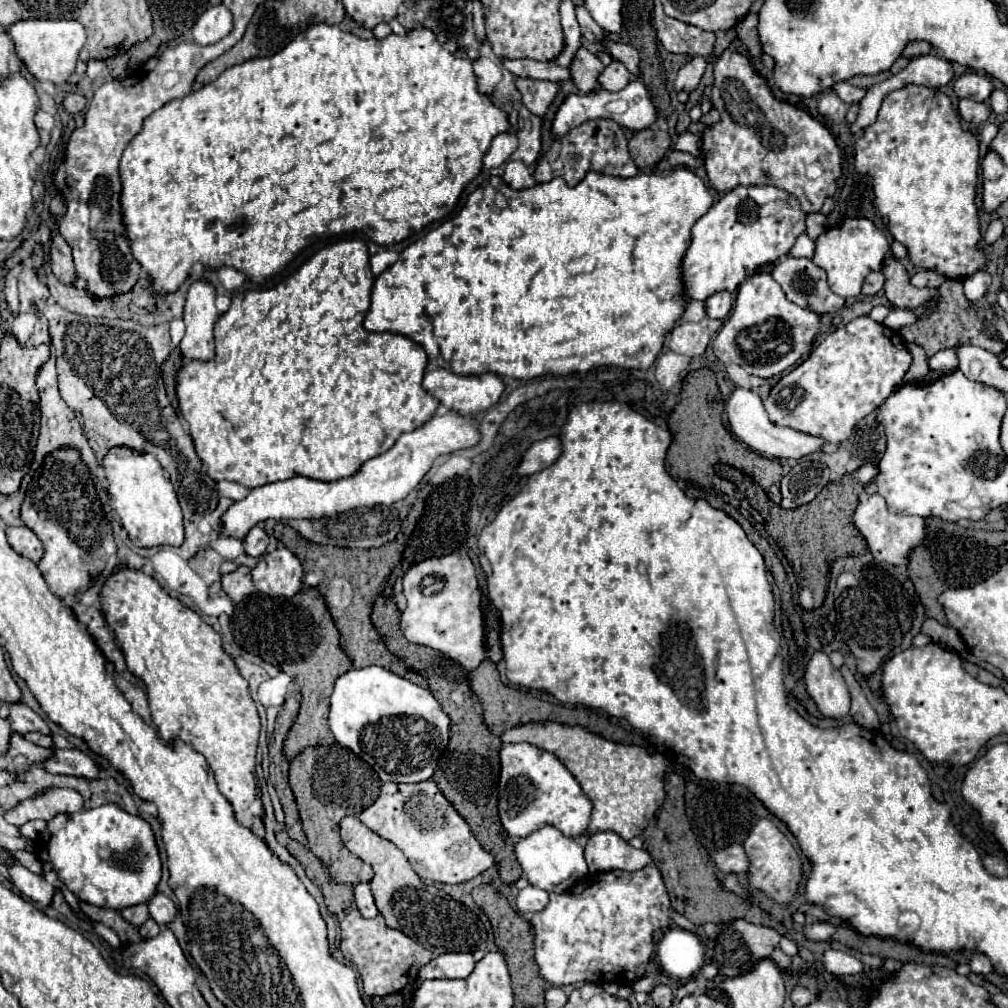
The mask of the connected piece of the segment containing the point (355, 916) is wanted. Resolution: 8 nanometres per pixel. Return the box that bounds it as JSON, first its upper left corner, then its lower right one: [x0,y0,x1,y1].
[339,910,431,998]

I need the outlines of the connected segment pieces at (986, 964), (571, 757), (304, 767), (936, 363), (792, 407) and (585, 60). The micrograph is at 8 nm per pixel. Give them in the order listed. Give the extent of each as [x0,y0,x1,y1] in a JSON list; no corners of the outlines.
[[969,954,993,974],[503,722,665,840],[289,746,382,884],[929,348,957,374],[765,316,911,444],[571,48,605,94]]

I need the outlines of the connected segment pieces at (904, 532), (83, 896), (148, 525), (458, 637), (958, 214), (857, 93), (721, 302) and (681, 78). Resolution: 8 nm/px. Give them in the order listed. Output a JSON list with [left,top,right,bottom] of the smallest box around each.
[[853,494,925,566],[35,804,161,910],[103,448,183,548],[401,552,485,670],[855,84,987,280],[833,82,865,104],[705,292,733,320],[675,58,707,92]]

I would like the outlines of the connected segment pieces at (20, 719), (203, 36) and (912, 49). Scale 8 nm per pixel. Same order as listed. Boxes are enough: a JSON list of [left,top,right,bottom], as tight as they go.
[[9,702,51,734],[193,4,233,46],[903,42,931,58]]

